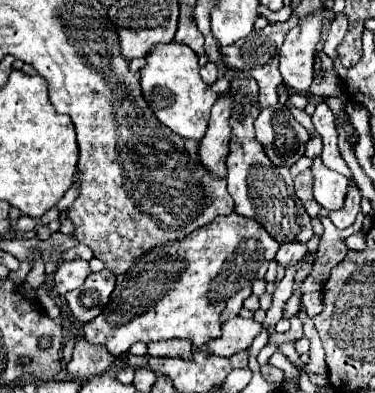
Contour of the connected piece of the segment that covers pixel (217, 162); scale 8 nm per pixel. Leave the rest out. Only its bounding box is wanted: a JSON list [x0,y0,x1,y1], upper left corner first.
[199,91,233,177]

